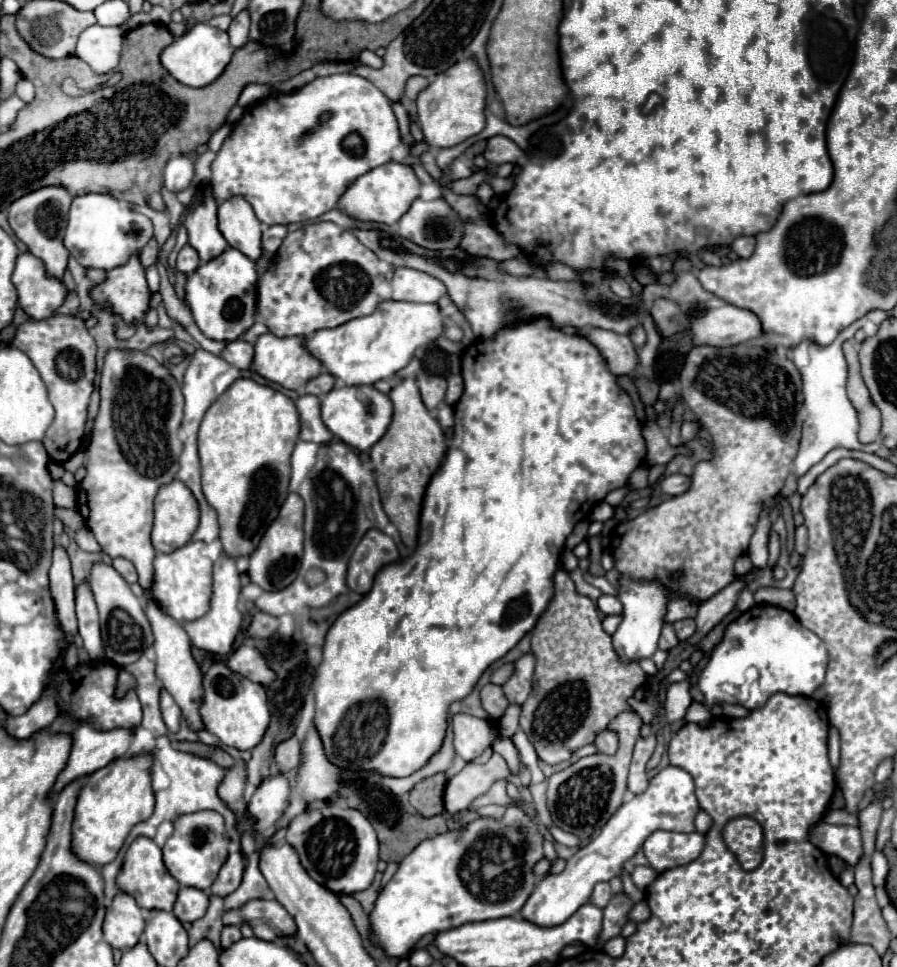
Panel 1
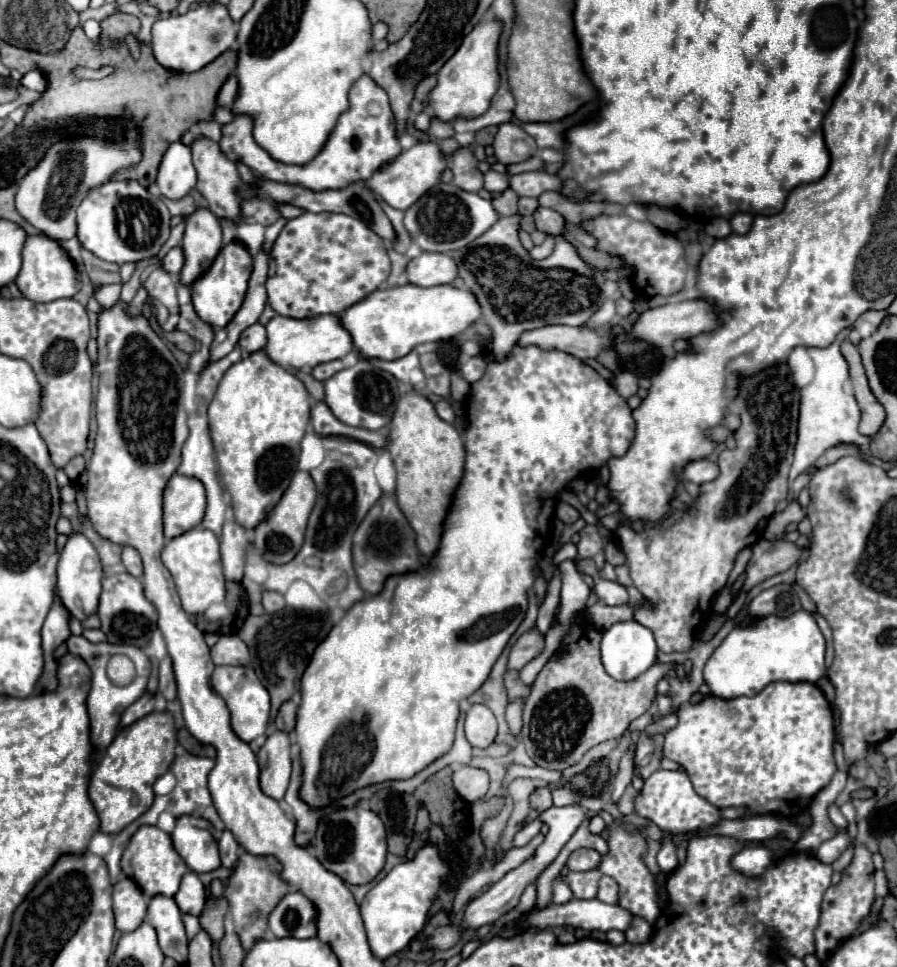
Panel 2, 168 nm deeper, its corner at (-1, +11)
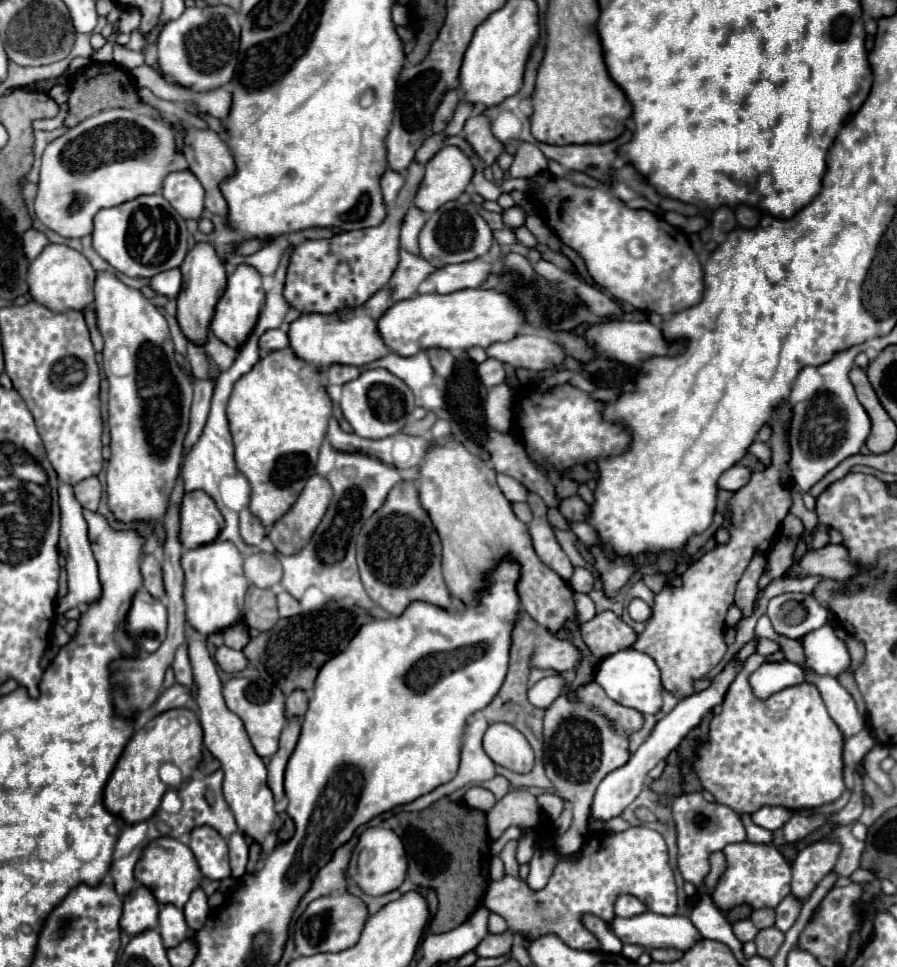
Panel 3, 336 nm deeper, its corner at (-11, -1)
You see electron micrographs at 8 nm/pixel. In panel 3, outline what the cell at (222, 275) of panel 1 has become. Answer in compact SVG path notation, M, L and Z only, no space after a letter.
M248 264L236 266L236 270L228 276L228 286L226 286L222 298L216 304L214 318L210 322L212 334L232 348L240 346L248 338L248 334L254 330L262 304L264 304L264 290L262 290L262 280L260 280L258 270Z

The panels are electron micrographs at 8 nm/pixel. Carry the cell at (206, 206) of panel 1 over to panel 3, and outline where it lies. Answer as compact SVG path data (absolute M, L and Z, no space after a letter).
M196 242L196 246L186 254L186 260L180 266L180 270L182 270L184 282L182 282L182 290L176 298L176 302L178 302L176 318L188 340L192 340L196 344L204 344L206 334L208 334L208 324L214 316L214 306L226 288L224 262L218 258L216 248L212 244Z

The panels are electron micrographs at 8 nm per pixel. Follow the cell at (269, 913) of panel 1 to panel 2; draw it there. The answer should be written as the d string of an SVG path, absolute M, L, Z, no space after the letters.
M288 892L270 914L270 932L276 938L314 938L316 936L316 906L300 894Z

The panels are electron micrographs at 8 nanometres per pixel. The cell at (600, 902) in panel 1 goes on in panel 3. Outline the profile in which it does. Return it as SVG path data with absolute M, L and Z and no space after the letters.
M630 894L618 896L618 900L616 900L616 904L614 904L616 916L622 916L622 918L630 918L630 916L642 914L644 910L646 910L646 906L644 906L638 898L634 898L634 896L630 896Z

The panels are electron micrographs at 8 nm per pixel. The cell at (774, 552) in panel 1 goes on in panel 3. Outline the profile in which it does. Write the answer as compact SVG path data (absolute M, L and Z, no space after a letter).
M824 546L820 550L808 550L798 562L794 562L786 576L790 578L806 578L806 576L822 576L822 578L836 578L848 580L854 574L854 568L848 560L846 548L838 546Z

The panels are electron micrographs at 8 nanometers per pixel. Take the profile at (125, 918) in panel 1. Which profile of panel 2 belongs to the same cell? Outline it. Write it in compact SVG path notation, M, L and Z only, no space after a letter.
M122 878L116 886L114 886L114 916L116 916L116 928L122 932L128 930L136 930L136 926L140 926L140 922L146 916L146 898L142 894L142 890L136 886L136 882L132 882L130 878Z

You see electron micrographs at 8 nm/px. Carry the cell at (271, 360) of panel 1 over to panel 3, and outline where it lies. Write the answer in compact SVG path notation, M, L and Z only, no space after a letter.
M380 290L374 294L366 304L342 310L338 314L302 314L298 320L294 320L288 326L288 338L290 338L290 350L304 362L314 364L318 370L326 370L332 364L350 364L350 366L364 366L378 358L384 358L388 354L378 328L376 320L384 314L388 308L390 290Z

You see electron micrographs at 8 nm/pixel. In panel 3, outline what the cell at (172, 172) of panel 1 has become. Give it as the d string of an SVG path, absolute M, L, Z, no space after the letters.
M190 170L170 172L162 182L162 196L182 218L198 220L204 210L204 190Z

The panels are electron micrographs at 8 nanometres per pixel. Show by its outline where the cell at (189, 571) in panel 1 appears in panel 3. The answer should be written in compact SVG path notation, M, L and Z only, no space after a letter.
M214 540L182 554L184 570L184 604L186 618L200 634L212 634L216 630L232 626L238 620L248 582L242 570L242 554L232 542Z

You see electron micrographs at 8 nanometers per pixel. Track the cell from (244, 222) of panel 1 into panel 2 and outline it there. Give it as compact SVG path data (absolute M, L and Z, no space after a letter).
M200 136L190 144L192 150L192 162L194 168L198 172L198 184L196 190L202 194L202 198L208 204L208 210L216 216L216 218L232 218L232 220L240 220L240 200L238 200L238 188L240 188L240 176L236 172L234 162L220 150L218 142Z

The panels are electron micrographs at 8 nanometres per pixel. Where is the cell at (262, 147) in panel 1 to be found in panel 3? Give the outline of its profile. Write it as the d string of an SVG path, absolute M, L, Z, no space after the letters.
M390 166L386 168L386 172L380 176L380 186L382 186L382 194L384 194L384 202L392 202L396 200L400 188L404 186L404 174L392 170Z

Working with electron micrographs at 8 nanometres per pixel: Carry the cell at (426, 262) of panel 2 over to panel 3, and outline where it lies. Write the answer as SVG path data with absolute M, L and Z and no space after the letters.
M476 258L474 262L450 264L434 270L428 280L436 286L436 294L452 294L466 288L478 288L490 274L492 264L488 260Z

